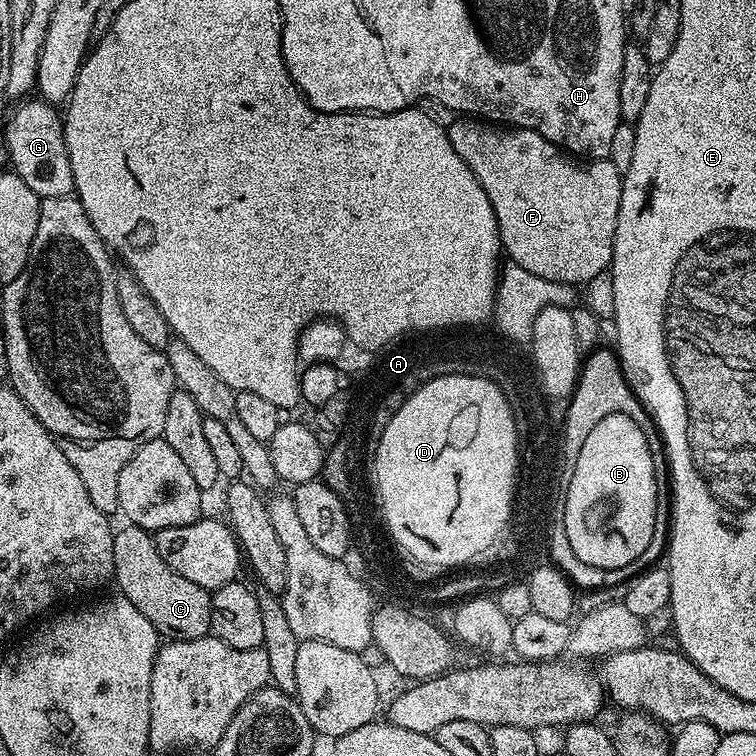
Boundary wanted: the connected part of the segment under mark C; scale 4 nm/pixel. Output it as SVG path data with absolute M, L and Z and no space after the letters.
M125 523L124 528L115 529L112 541L114 542L114 584L117 584L119 595L124 599L134 602L139 612L155 626L161 637L174 640L193 640L209 635L212 631L210 622L210 610L212 609L212 592L202 586L194 586L182 578L166 562L162 562L162 554L158 554L158 548L153 533L146 528L140 528L136 524Z

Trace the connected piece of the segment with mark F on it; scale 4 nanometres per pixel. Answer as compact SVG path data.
M456 118L453 124L447 125L447 130L450 146L454 146L454 150L458 150L458 154L464 159L466 166L470 166L474 178L478 178L482 190L486 190L486 198L490 198L490 206L494 210L494 218L498 222L498 230L500 231L500 247L503 255L511 263L530 270L530 274L538 274L542 278L550 278L554 282L566 282L577 286L583 286L588 283L590 278L609 271L612 263L612 251L614 250L614 230L618 226L618 202L622 198L622 174L614 166L612 160L581 162L579 159L565 154L549 140L542 138L542 134L538 134L534 130L511 126L500 127L480 118Z

